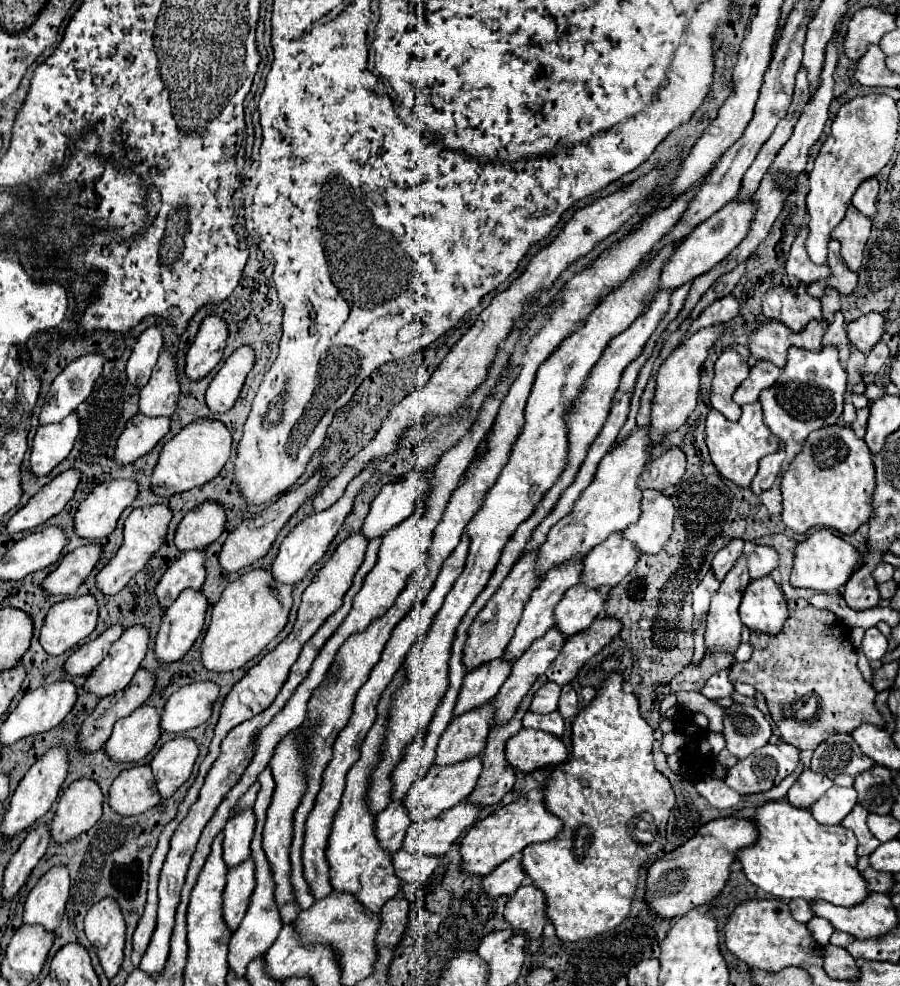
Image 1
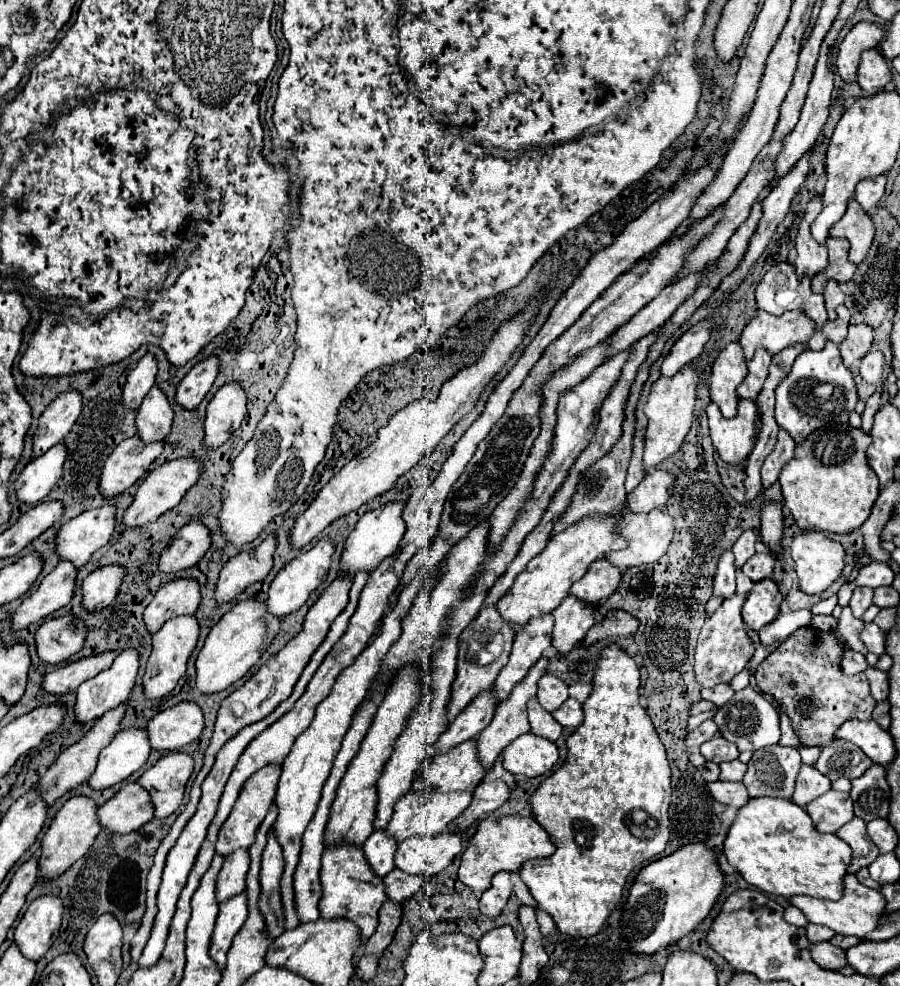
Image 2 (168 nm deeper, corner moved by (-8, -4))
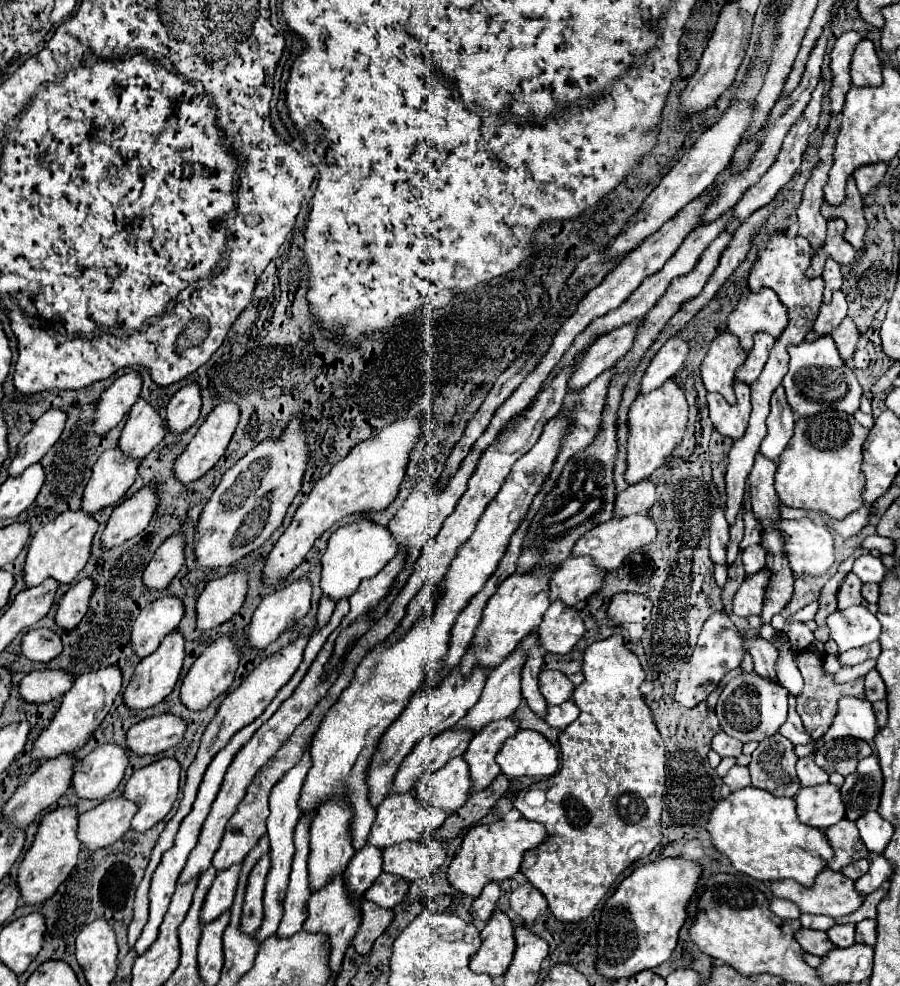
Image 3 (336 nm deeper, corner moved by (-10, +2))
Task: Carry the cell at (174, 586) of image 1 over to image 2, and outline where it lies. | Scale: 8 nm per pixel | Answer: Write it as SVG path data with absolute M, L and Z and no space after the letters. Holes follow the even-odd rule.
M179 577L169 581L155 593L155 599L145 609L147 631L157 633L167 619L175 615L195 613L199 609L199 599L201 599L201 591L195 579Z

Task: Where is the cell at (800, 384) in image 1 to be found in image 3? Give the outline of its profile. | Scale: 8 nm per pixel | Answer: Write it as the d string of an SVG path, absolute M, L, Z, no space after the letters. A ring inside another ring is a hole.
M829 335L791 345L789 357L789 371L783 377L783 385L787 391L787 401L797 417L809 417L827 409L845 413L855 413L859 409L861 385L855 379L855 373L841 361L839 351Z

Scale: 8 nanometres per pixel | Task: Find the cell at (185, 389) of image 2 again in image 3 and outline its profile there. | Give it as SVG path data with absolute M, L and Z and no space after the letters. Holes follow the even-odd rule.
M187 385L179 389L167 405L167 431L171 435L185 433L197 419L201 409L201 393L197 385Z

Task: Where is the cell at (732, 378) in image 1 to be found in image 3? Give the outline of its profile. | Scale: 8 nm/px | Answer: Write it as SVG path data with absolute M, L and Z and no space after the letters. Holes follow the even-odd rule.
M729 331L717 333L701 363L701 381L705 389L711 393L721 393L733 403L733 377L737 367L745 361L745 355L747 353L741 349L737 337L733 337Z

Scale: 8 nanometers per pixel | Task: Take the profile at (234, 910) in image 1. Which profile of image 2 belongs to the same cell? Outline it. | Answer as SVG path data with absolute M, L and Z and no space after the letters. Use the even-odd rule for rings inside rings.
M243 891L243 895L233 895L231 899L227 899L219 905L219 919L215 923L215 933L213 933L213 941L211 941L211 957L215 959L215 963L219 963L221 969L225 967L225 957L233 943L233 937L243 927L247 915L249 915L249 911L247 911L247 893L245 891Z

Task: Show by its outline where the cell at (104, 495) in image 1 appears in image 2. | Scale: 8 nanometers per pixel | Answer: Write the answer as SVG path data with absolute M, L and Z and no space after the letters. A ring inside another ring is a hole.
M105 503L99 509L89 509L79 517L67 521L57 533L57 553L61 559L83 567L89 557L107 545L117 529L117 507Z

